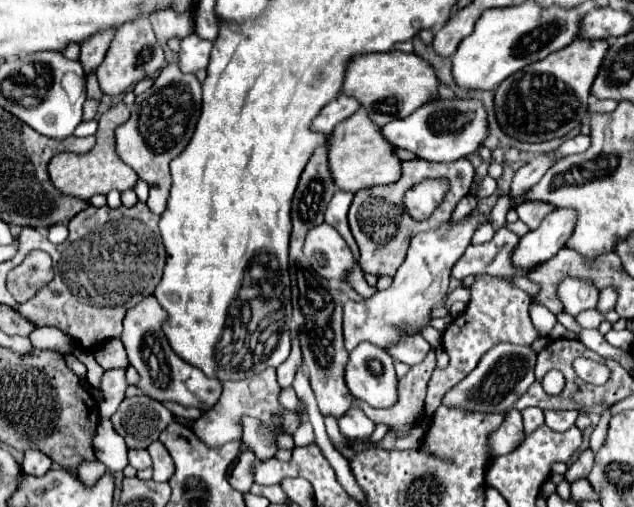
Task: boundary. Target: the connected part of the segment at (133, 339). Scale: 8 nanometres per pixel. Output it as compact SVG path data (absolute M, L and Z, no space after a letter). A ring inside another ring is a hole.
M154 296L144 298L138 306L126 312L124 332L120 340L126 348L130 364L140 374L138 388L142 388L148 396L156 400L174 400L186 408L196 406L200 410L210 410L210 406L214 406L222 394L222 382L218 378L206 378L206 374L202 374L198 368L190 366L188 362L184 362L180 356L172 352L162 330L166 318L168 318L166 310L158 304Z

